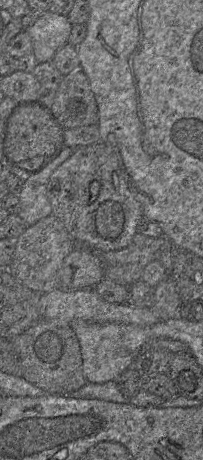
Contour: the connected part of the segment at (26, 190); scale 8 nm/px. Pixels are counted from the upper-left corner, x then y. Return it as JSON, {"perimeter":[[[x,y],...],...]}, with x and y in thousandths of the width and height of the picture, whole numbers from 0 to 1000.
{"perimeter":[[[315,317],[300,333],[202,374],[148,378],[113,393],[89,422],[94,454],[84,467],[133,491],[172,487],[207,474],[256,465],[256,450],[232,426],[232,404],[261,372],[335,346],[369,320]]]}

